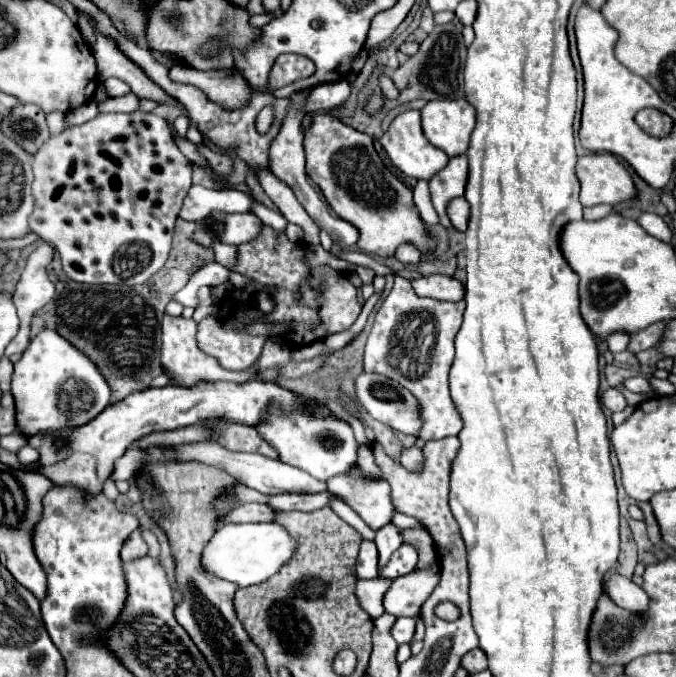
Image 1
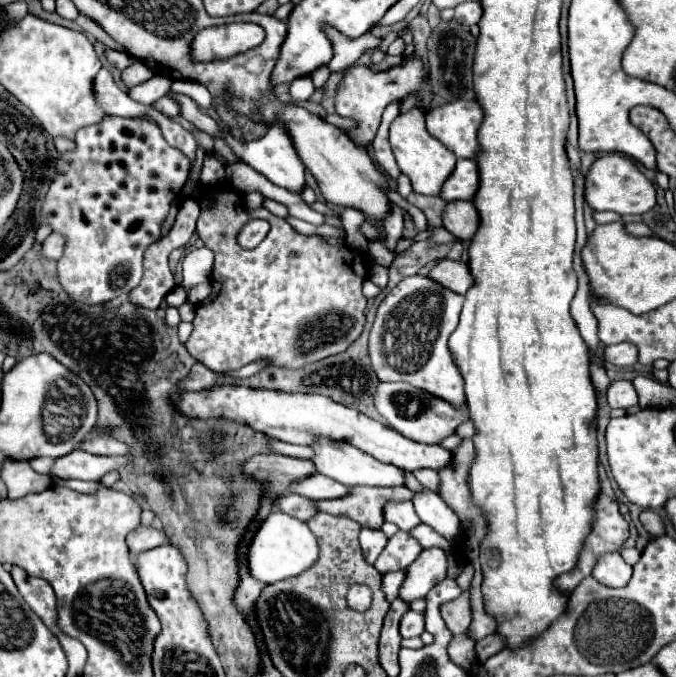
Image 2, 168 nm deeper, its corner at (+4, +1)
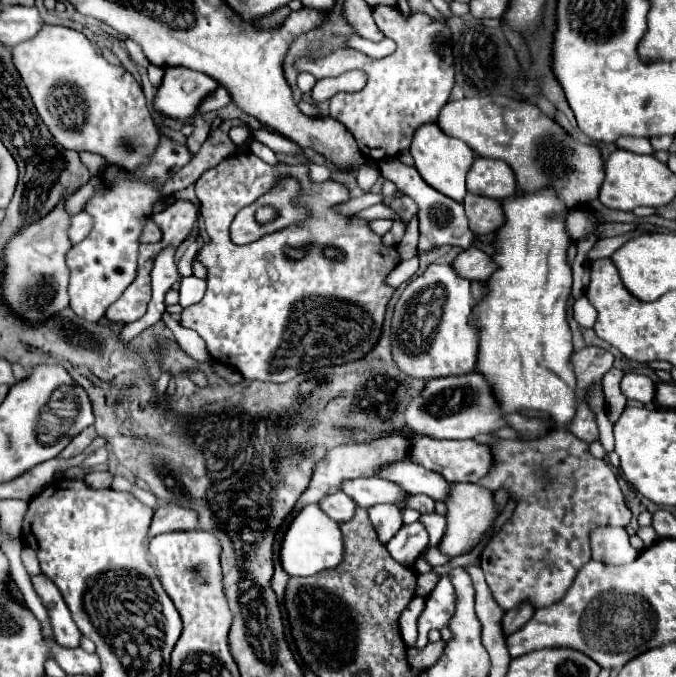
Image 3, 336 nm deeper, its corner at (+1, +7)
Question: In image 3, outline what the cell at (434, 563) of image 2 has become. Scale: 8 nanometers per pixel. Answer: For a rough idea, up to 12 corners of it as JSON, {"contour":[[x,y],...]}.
{"contour":[[452,483],[440,551],[472,551],[500,515],[494,493]]}

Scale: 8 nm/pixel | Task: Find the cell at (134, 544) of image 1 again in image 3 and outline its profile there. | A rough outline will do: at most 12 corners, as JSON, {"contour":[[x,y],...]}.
{"contour":[[180,505],[156,509],[150,537],[192,531],[198,513]]}

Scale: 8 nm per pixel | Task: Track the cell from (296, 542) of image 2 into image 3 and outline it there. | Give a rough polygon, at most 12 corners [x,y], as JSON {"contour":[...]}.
{"contour":[[320,505],[290,523],[280,561],[288,575],[334,569],[340,525]]}

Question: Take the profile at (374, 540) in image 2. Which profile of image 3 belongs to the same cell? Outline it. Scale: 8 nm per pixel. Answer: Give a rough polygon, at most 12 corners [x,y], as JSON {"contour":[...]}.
{"contour":[[374,505],[368,513],[382,543],[404,525],[396,505]]}

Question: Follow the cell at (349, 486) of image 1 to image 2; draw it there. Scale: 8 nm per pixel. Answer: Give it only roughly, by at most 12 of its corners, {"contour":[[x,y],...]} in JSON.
{"contour":[[411,501],[385,503],[385,521],[403,531],[421,523]]}

